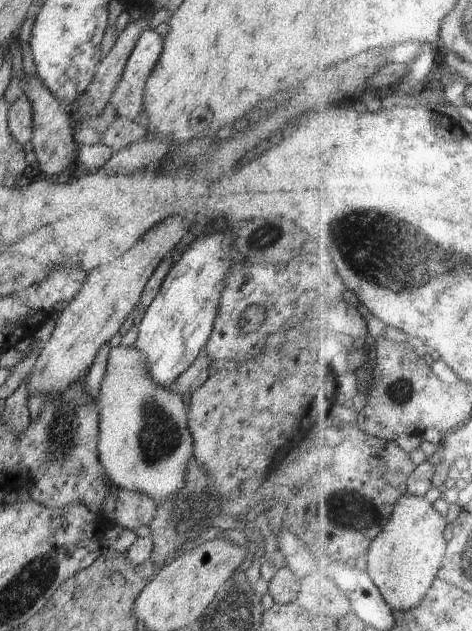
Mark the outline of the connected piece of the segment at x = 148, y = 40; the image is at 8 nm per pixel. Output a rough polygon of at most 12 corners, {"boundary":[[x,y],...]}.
{"boundary":[[150,29],[136,40],[110,98],[139,121],[143,91],[162,51]]}

